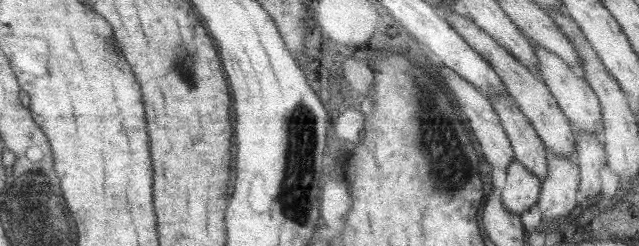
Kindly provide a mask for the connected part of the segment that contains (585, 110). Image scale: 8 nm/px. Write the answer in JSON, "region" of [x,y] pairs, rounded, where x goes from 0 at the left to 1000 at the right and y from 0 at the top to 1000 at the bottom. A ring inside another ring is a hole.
{"region":[[[834,175],[833,191],[839,199],[839,232],[842,232],[840,305],[858,346],[858,362],[870,398],[879,455],[892,488],[895,520],[903,537],[933,545],[941,557],[936,537],[939,537],[942,508],[936,504],[942,504],[942,435],[934,382],[926,366],[915,313],[903,301],[876,228],[864,220],[861,203]]]}

